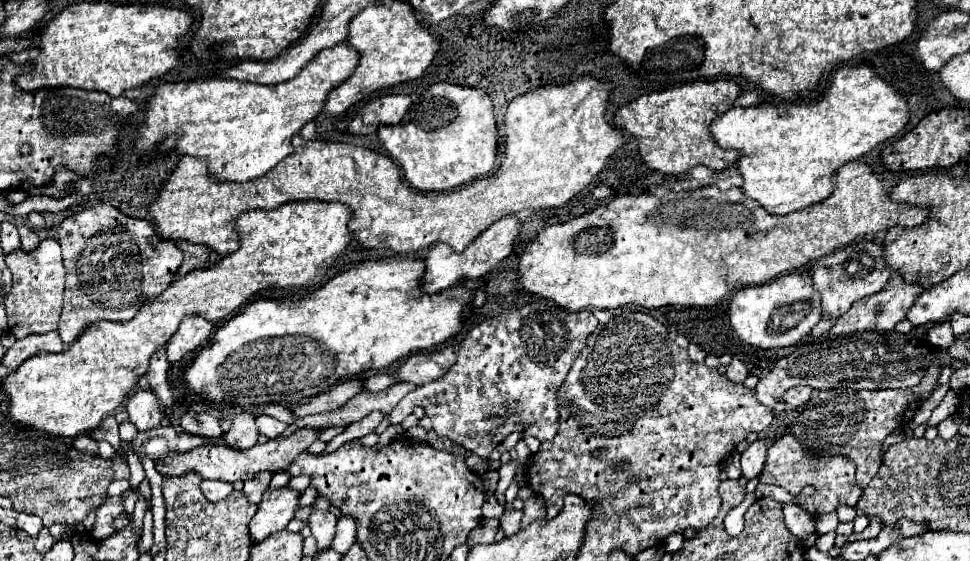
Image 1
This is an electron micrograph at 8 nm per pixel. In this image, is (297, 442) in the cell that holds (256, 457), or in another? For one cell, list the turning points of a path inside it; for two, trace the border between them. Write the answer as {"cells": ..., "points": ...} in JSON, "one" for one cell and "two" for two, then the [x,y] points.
{"cells":"one","points":[[266,458]]}

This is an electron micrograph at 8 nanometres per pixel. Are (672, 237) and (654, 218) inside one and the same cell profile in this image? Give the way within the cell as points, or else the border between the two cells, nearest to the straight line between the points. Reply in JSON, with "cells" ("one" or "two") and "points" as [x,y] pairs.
{"cells":"one","points":[[664,229]]}

